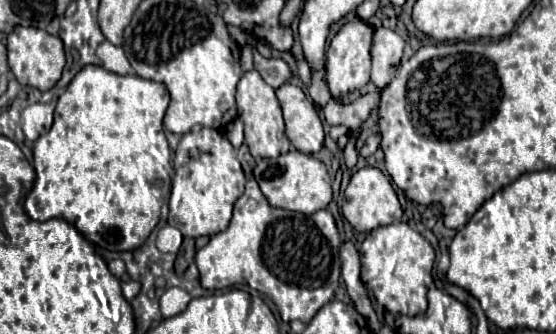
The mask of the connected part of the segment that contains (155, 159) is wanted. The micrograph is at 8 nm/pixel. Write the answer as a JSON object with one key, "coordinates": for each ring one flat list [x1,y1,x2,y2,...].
{"coordinates":[[85,66,57,100,51,130,35,140,32,165,37,178,25,198,25,212,32,220,63,218,89,242,105,250,137,250,159,222,161,206,171,192,171,150,163,134,163,116,169,92,163,84,139,76,119,76,101,66]]}

